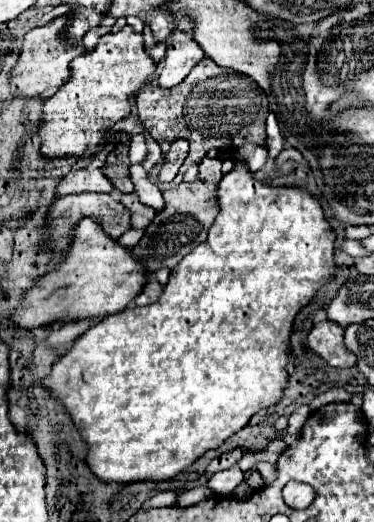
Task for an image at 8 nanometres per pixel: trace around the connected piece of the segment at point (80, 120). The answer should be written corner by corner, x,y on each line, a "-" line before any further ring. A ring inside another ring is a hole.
132,26
102,36
96,50
82,54
72,62
70,80
44,102
44,120
40,124
42,154
54,158
90,156
98,152
106,144
106,130
134,112
128,98
136,96
154,72
156,62
148,56
142,34
134,32

